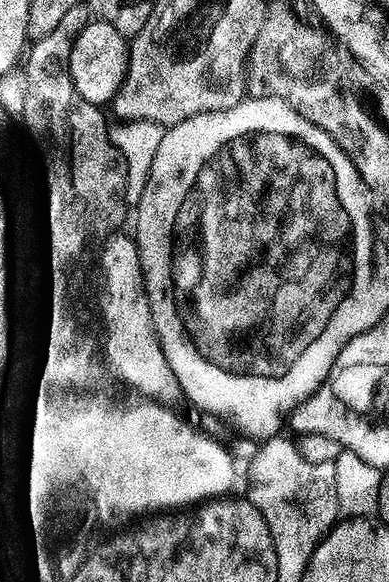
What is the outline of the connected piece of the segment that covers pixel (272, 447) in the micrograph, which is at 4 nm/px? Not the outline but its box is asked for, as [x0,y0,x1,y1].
[249,436,340,556]

